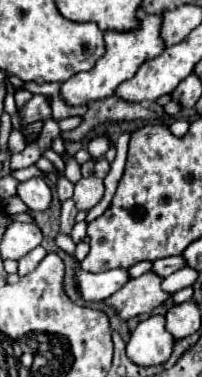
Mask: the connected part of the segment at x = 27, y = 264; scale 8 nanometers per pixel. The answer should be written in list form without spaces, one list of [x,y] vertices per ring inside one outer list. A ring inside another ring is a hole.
[[[42,246],[34,248],[30,254],[26,254],[24,258],[18,260],[18,274],[20,274],[20,276],[26,276],[28,272],[32,272],[32,270],[42,262],[44,256],[46,256],[46,250],[44,250]]]

